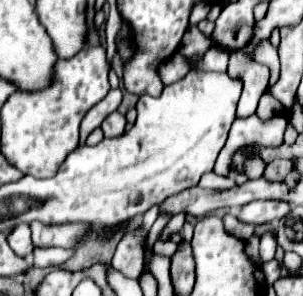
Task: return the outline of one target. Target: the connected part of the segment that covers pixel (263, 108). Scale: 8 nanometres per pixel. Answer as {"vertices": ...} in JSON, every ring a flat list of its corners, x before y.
{"vertices":[[267,88,267,90,265,90,265,94,263,94,263,96,261,96,261,100,259,100,257,116,259,116,261,120,271,120,271,118,279,116,279,110,283,110,283,108,281,108,281,104,271,96,271,92,269,92,269,88]]}

